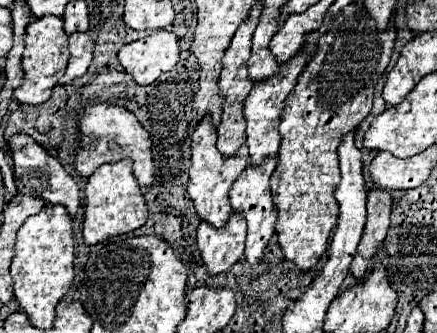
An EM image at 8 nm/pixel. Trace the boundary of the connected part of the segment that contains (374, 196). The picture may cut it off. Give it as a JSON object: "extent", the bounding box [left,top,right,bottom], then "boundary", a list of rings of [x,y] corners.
{"extent":[351,189,391,279],"boundary":[[[381,189],[369,191],[367,201],[367,225],[361,237],[361,243],[357,247],[357,255],[351,263],[351,275],[355,279],[363,279],[367,265],[371,257],[379,251],[379,245],[383,243],[387,229],[389,229],[389,215],[391,215],[391,195]]]}

